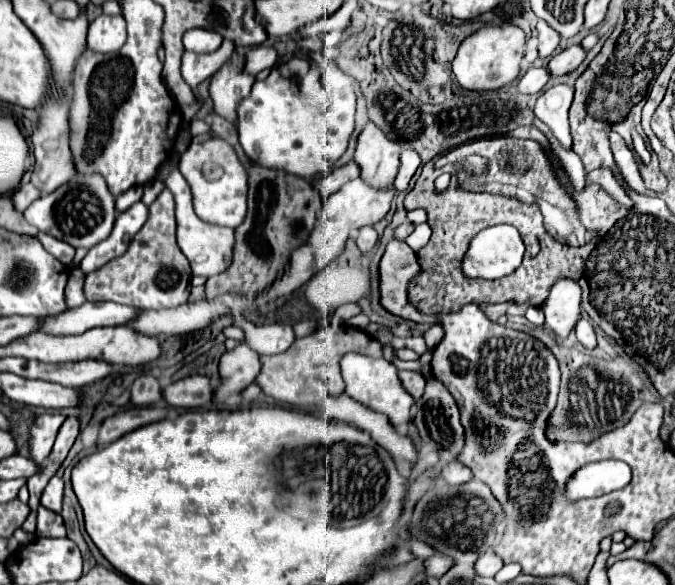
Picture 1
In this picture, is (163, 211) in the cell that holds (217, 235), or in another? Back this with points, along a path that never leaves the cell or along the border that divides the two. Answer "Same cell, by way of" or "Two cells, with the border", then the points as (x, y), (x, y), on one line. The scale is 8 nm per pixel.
Two cells, with the border (165, 188), (169, 188), (174, 195), (177, 243), (184, 256), (189, 260), (193, 275)

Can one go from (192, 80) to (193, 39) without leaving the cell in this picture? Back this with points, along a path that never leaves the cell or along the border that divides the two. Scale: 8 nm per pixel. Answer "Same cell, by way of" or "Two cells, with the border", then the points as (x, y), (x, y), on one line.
Two cells, with the border (185, 51), (192, 51), (197, 53), (215, 52), (224, 43), (224, 40)

